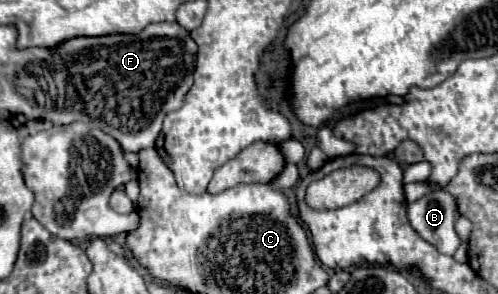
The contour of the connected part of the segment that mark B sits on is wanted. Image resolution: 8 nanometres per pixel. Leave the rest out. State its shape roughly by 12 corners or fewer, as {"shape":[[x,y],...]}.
{"shape":[[447,190],[409,202],[413,230],[451,256],[461,238],[459,210]]}

